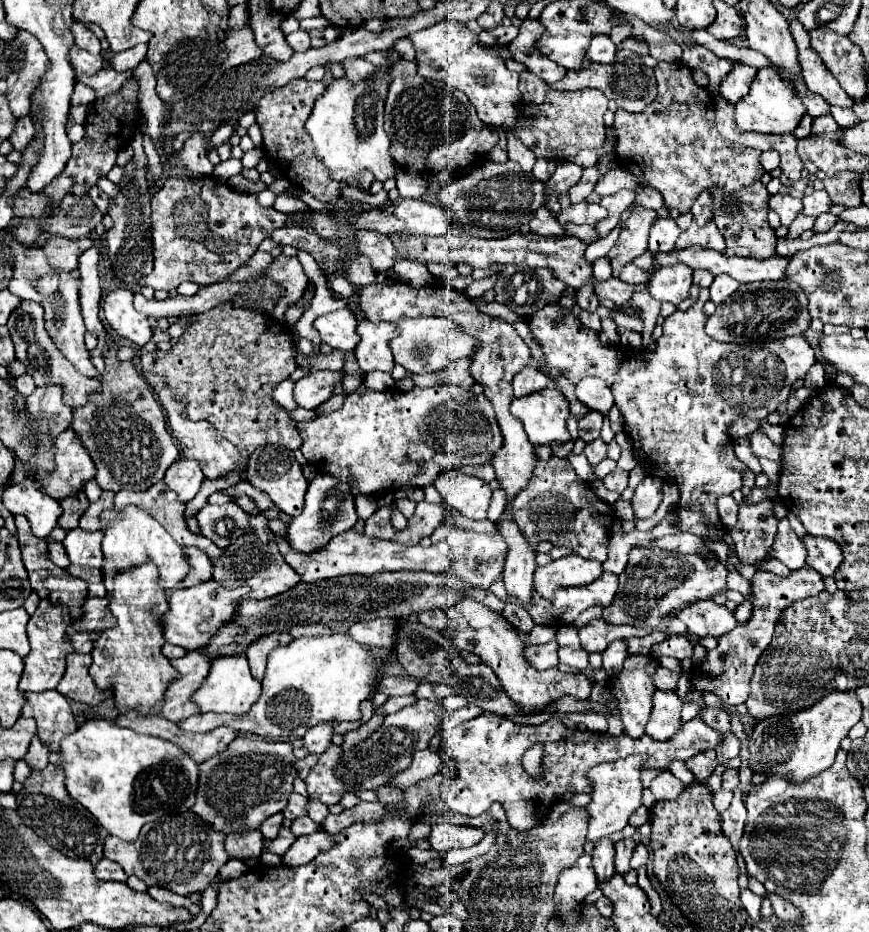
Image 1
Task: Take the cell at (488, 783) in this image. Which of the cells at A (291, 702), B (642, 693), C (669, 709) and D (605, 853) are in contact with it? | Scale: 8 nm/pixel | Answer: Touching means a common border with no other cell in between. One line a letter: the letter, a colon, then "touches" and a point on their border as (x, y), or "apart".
A: apart
B: touches (632, 737)
C: touches (667, 738)
D: apart

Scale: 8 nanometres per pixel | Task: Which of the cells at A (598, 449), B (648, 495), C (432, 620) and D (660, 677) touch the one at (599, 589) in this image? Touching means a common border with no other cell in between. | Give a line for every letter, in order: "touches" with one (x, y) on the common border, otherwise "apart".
A: apart
B: apart
C: apart
D: apart

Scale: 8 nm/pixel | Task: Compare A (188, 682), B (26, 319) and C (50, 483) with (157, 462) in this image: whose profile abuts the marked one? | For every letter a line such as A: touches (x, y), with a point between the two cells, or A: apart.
A: apart
B: touches (88, 397)
C: touches (85, 450)

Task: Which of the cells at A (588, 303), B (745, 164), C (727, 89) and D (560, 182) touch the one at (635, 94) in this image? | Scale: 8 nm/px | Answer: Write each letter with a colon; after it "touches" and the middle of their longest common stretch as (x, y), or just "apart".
A: apart
B: touches (651, 100)
C: apart
D: apart

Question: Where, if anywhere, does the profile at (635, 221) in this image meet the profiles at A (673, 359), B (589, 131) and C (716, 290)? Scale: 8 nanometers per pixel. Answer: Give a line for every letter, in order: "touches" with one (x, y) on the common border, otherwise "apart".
A: apart
B: apart
C: apart

